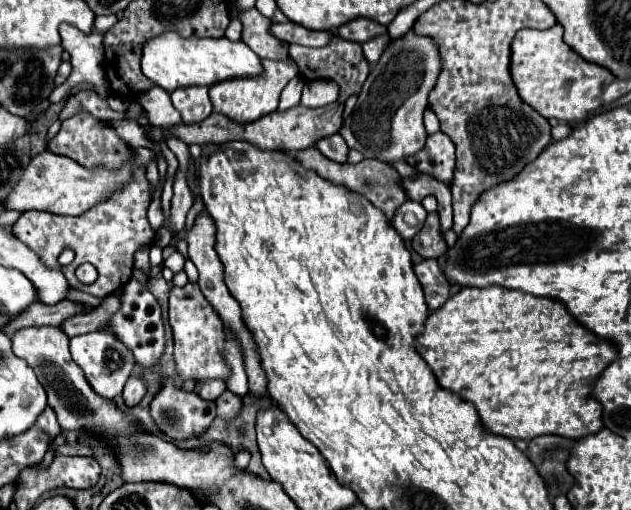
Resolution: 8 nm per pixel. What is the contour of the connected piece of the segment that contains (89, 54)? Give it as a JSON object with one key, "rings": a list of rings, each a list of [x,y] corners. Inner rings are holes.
{"rings":[[[61,26],[59,34],[63,38],[63,50],[71,54],[73,70],[67,82],[51,92],[49,102],[59,104],[67,100],[71,96],[71,90],[83,84],[91,86],[99,98],[107,98],[109,86],[103,72],[103,36],[95,30],[91,36],[83,36],[81,30],[75,30],[73,26]]]}

